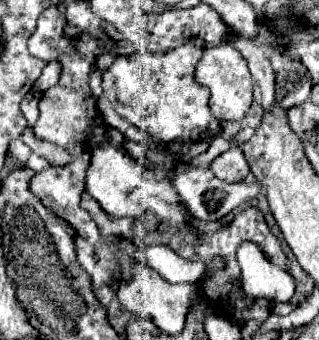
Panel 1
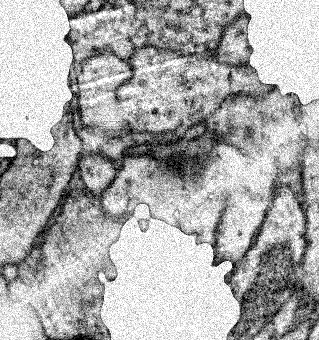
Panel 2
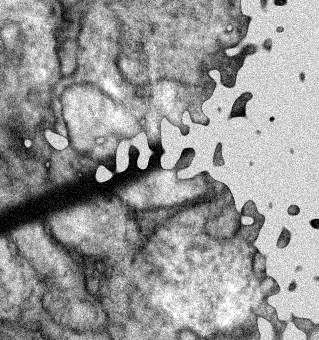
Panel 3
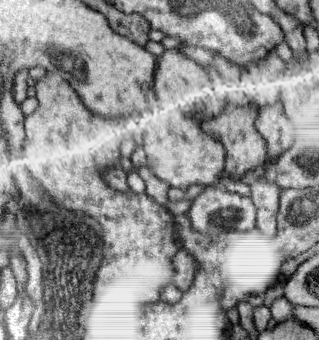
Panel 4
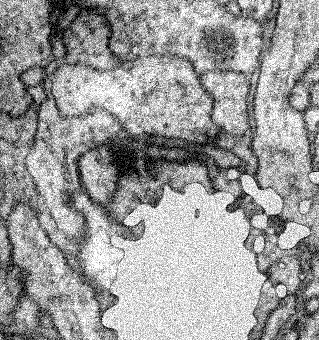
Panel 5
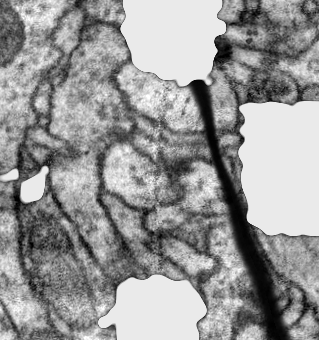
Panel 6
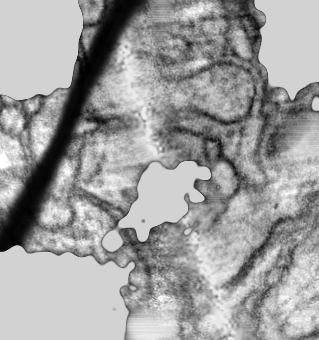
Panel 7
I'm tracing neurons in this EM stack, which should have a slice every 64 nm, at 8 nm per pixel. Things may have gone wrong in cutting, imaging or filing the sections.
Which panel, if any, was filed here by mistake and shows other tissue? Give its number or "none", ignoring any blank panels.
4

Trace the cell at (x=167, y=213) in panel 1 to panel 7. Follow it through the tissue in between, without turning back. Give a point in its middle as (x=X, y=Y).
(x=224, y=180)

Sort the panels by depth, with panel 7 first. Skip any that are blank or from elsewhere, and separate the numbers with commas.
7, 3, 5, 2, 6, 1

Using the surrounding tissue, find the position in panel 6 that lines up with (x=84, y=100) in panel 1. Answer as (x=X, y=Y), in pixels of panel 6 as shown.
(x=102, y=94)

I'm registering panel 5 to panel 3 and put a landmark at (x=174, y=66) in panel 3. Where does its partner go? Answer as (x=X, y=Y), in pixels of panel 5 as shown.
(x=163, y=43)

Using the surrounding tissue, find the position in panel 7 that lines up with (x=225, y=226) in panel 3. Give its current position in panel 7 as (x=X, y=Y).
(x=48, y=214)

